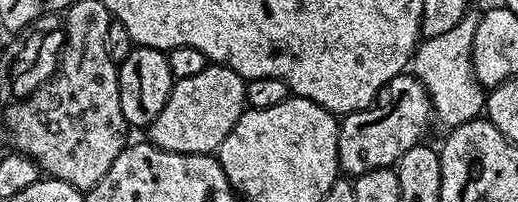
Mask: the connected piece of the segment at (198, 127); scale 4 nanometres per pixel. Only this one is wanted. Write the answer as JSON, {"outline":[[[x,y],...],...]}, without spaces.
{"outline":[[[210,63],[199,74],[191,78],[183,78],[174,83],[171,94],[167,98],[167,106],[159,110],[155,122],[147,129],[148,143],[156,148],[179,154],[195,154],[208,156],[216,153],[223,138],[231,134],[231,130],[239,122],[245,111],[245,85],[247,81],[235,70],[225,64]]]}

